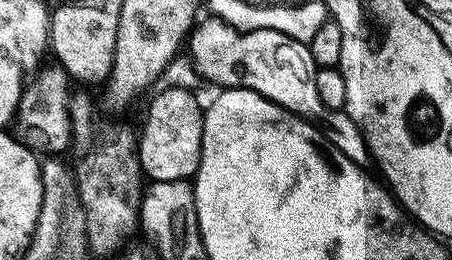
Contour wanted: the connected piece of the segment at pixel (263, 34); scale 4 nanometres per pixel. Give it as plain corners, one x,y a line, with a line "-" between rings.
211,16
207,21
200,21
194,27
189,36
190,44
191,58
195,62
196,70
219,84
220,89
253,90
269,98
277,106
322,126
327,141
337,146
337,150
341,150
341,154
345,154
345,158
349,158
349,162
353,162
357,167
366,169
372,163
371,151
368,150
365,138
361,130
357,130
351,115
344,109
330,108
325,106
325,102
321,102
321,97
317,94
315,77
317,66
306,43
271,29
241,34

